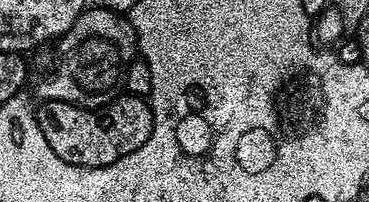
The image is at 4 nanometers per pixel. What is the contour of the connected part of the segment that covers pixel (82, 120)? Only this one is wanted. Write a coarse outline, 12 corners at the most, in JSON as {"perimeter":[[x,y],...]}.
{"perimeter":[[128,92],[94,114],[42,101],[55,156],[110,166],[142,146],[153,110]]}

